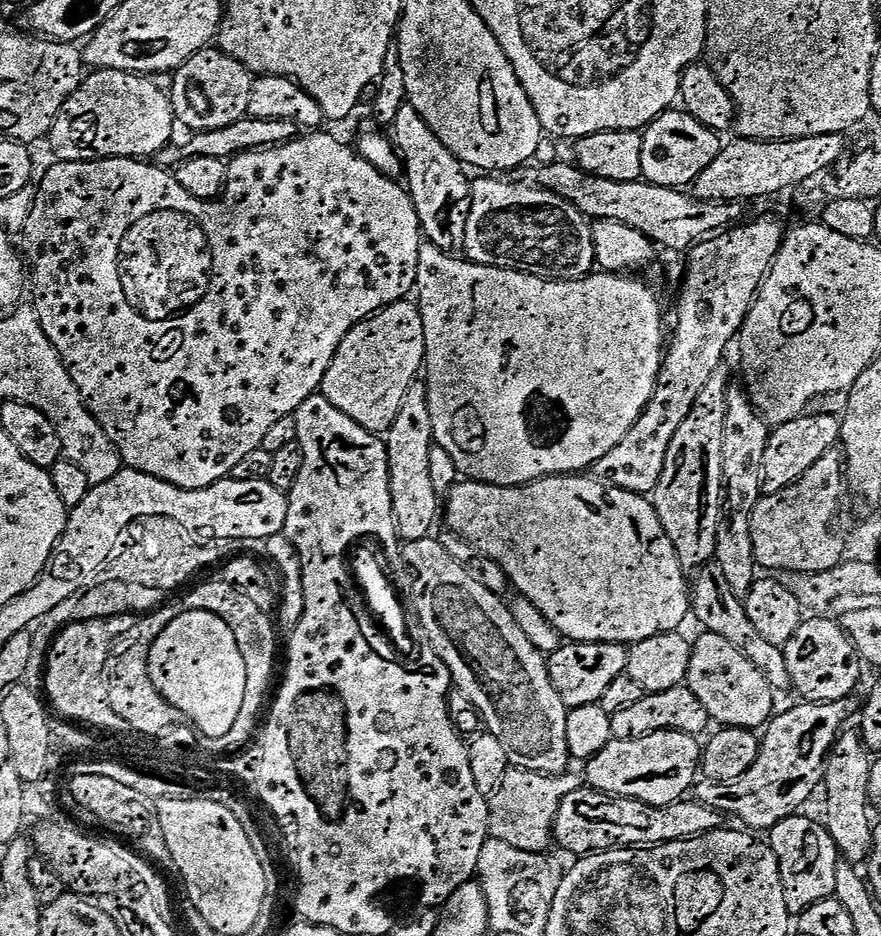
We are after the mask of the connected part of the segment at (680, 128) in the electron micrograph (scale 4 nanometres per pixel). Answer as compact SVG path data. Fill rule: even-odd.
M669 110L647 128L642 135L642 177L647 183L666 188L687 189L700 175L711 169L714 158L718 158L722 140L710 131L698 118L683 110Z

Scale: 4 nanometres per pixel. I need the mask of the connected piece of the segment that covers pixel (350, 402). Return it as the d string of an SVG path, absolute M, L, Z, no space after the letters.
M399 300L353 326L350 334L342 338L330 370L326 370L323 396L368 432L387 433L394 418L398 418L406 390L410 390L426 364L422 314L410 301Z

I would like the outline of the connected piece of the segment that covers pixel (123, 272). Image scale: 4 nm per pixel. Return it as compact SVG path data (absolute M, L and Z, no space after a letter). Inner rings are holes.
M154 208L144 212L132 220L124 228L120 240L114 242L114 252L100 254L100 258L112 258L118 296L124 306L128 306L132 314L144 322L182 320L194 312L194 308L188 306L194 302L204 302L212 290L216 278L212 238L204 238L198 226L178 208ZM204 240L208 240L208 246L204 246Z

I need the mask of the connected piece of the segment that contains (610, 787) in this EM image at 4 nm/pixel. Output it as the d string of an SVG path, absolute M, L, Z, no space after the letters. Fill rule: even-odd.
M655 732L646 738L633 740L611 740L602 751L587 761L587 787L596 788L611 796L625 796L631 800L641 800L650 806L666 806L689 795L690 789L697 783L698 769L702 764L702 748L697 737L681 732Z

